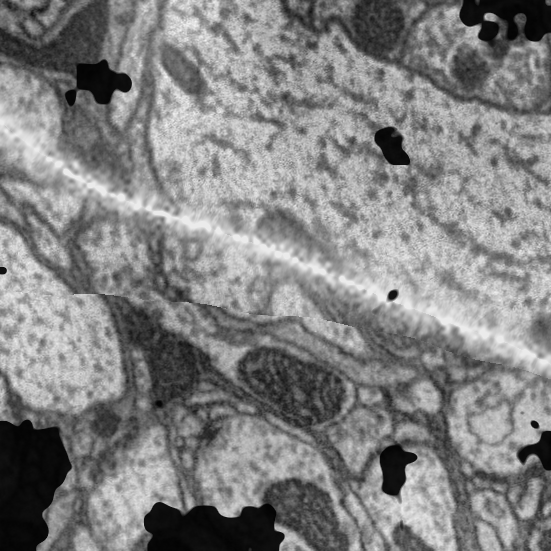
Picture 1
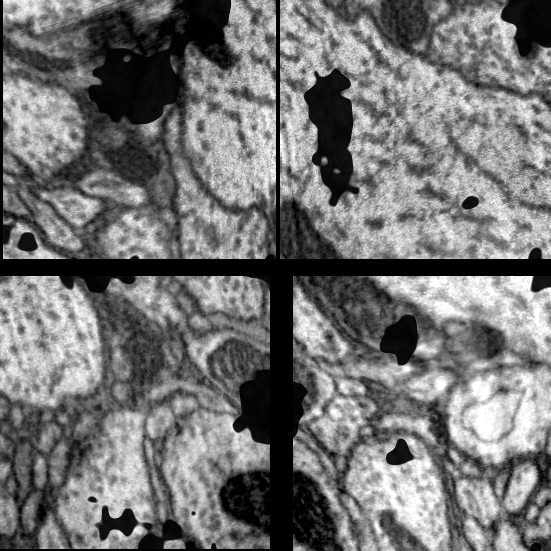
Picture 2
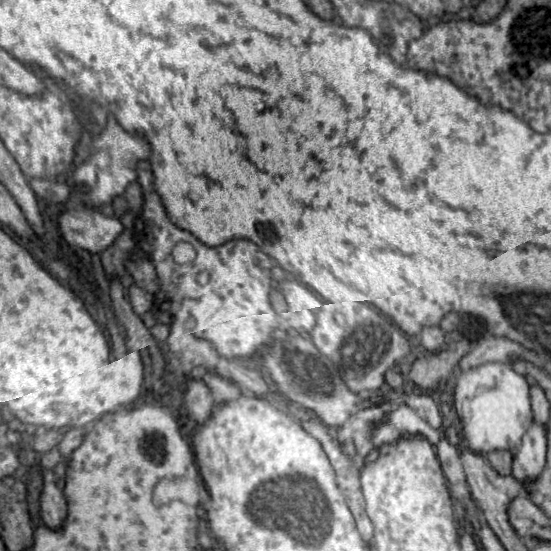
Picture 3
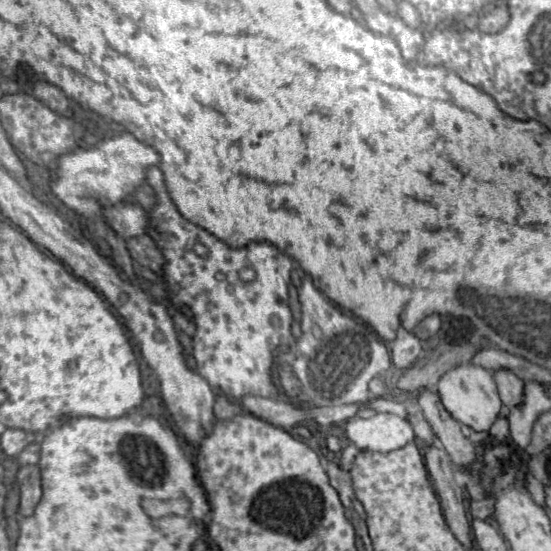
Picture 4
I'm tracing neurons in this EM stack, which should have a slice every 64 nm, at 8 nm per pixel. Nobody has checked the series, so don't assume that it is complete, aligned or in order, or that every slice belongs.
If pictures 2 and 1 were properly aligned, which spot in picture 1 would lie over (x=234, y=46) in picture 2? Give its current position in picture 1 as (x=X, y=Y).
(x=193, y=60)

